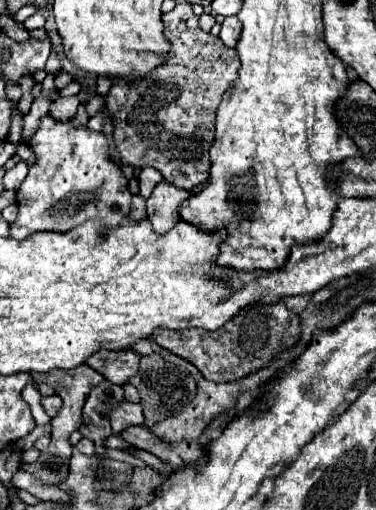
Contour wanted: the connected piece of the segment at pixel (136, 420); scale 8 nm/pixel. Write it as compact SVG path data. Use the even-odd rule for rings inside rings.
M122 402L120 406L114 408L112 416L112 432L120 434L124 432L124 428L128 426L142 426L144 424L144 414L142 414L142 406L140 404L132 404L132 402Z

